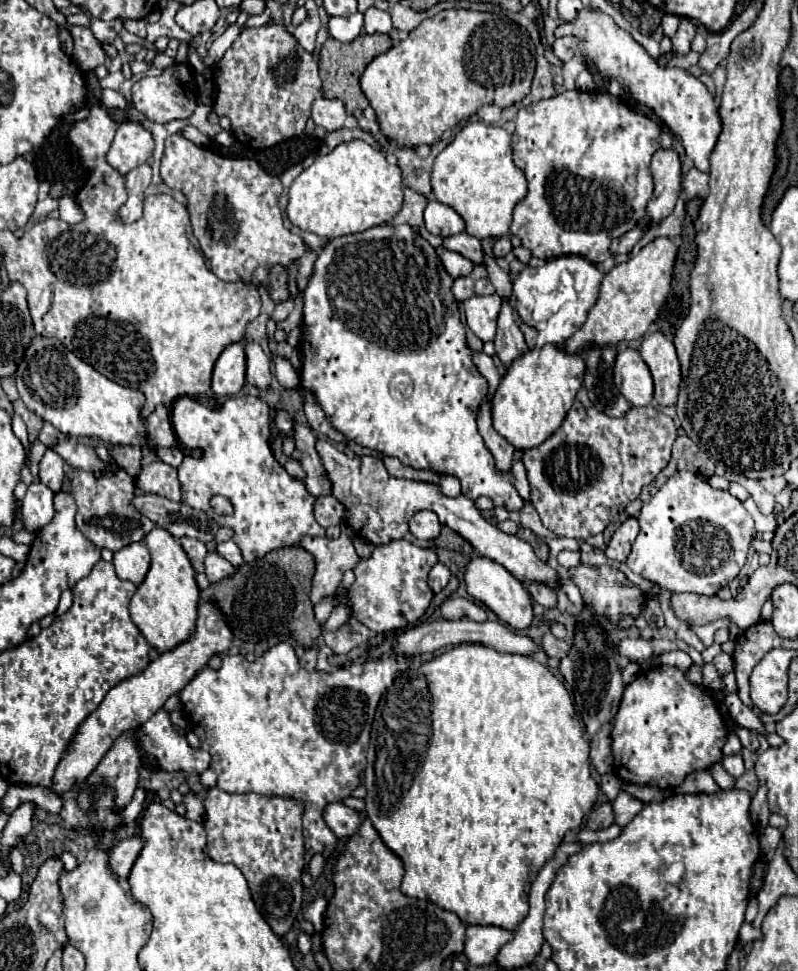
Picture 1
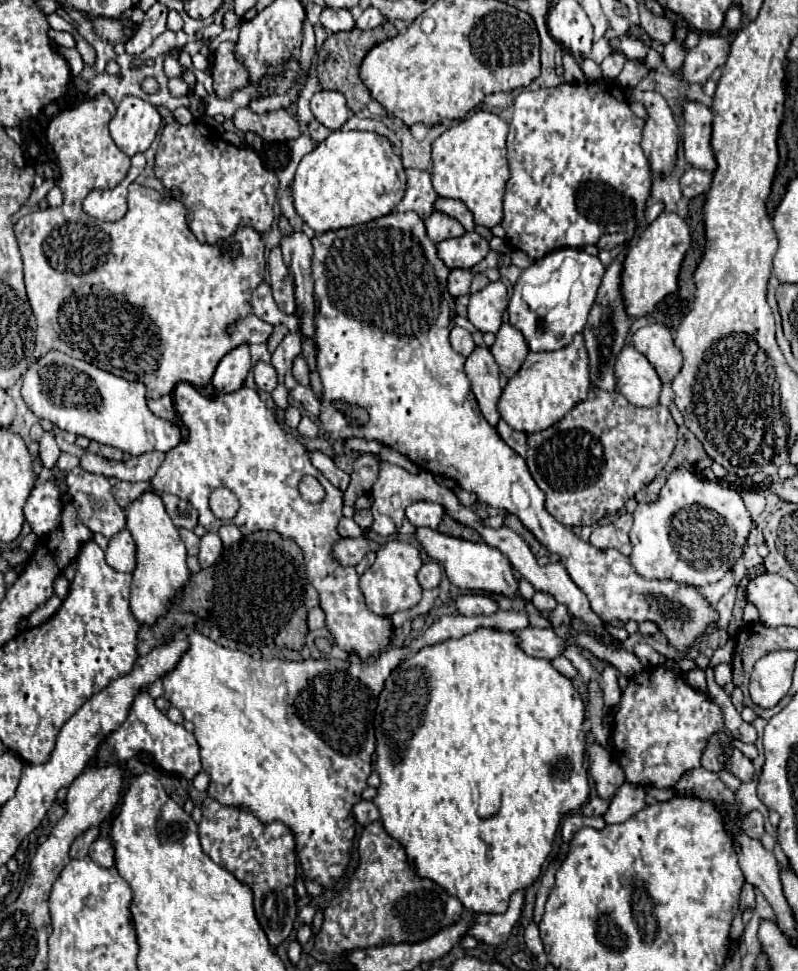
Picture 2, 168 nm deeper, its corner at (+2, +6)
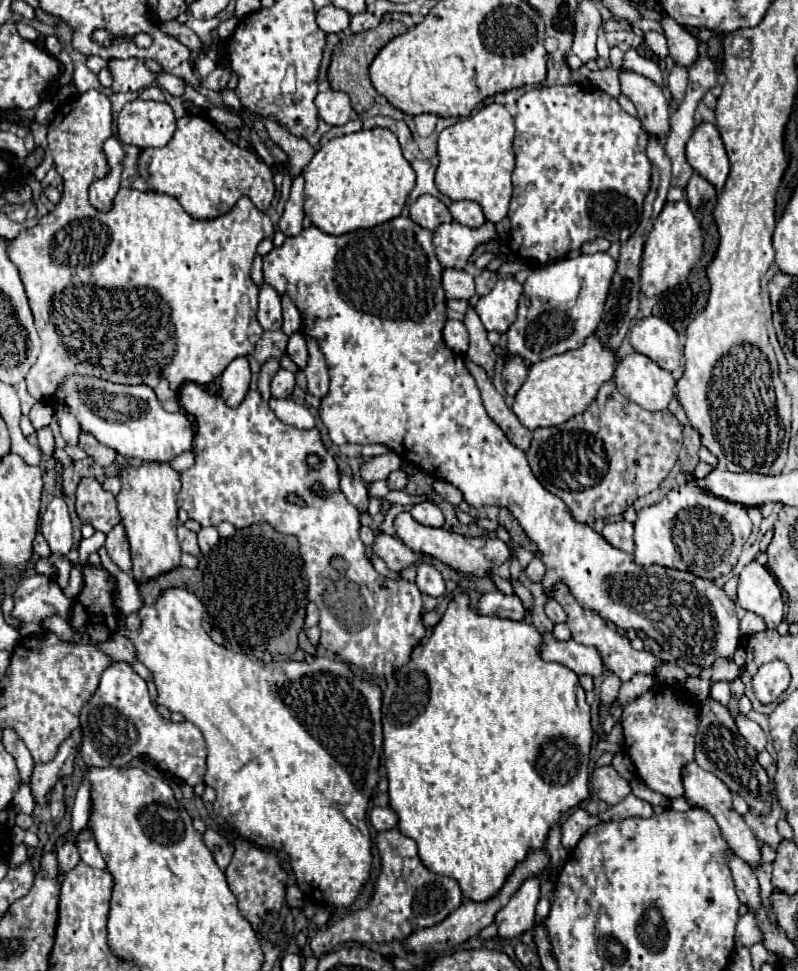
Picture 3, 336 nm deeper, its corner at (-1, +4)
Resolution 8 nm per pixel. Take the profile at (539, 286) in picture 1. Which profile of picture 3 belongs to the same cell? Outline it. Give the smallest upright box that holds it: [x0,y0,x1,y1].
[507,253,617,363]

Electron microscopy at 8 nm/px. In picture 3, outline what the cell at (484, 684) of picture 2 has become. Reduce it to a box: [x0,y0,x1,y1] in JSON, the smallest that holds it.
[383,593,593,901]

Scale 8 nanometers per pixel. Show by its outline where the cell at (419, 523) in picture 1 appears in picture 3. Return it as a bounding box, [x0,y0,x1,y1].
[411,501,443,527]

